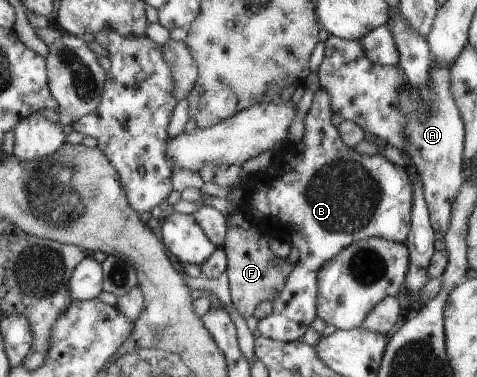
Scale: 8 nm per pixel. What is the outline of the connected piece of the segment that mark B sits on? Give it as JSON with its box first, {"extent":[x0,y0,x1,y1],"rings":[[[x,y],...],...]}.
{"extent":[240,90,413,342],"rings":[[[316,90],[312,100],[312,104],[308,113],[306,114],[303,123],[304,123],[304,134],[299,142],[289,143],[287,141],[282,142],[282,146],[278,150],[273,152],[273,158],[268,164],[268,167],[263,172],[258,172],[254,174],[247,174],[246,178],[242,182],[244,186],[244,198],[242,198],[242,203],[240,204],[243,212],[255,222],[260,230],[265,233],[268,238],[278,238],[286,243],[290,244],[290,248],[295,248],[298,251],[298,261],[294,264],[294,268],[288,272],[288,278],[284,282],[284,286],[276,292],[276,296],[272,298],[272,310],[264,319],[260,319],[256,330],[258,334],[268,340],[276,340],[282,342],[290,341],[299,341],[306,329],[309,327],[309,324],[316,318],[316,272],[318,268],[321,268],[326,260],[330,260],[332,256],[338,255],[338,252],[342,251],[342,248],[348,246],[356,240],[363,240],[364,238],[376,237],[382,238],[388,241],[400,242],[405,244],[409,236],[409,223],[410,216],[412,215],[412,197],[413,197],[413,188],[410,188],[410,180],[406,176],[406,172],[398,166],[394,166],[392,162],[388,162],[381,155],[375,156],[360,156],[356,154],[355,150],[350,150],[346,148],[341,136],[338,136],[336,128],[332,126],[330,122],[332,118],[332,112],[330,112],[330,104],[328,104],[328,94],[324,90]]]}

